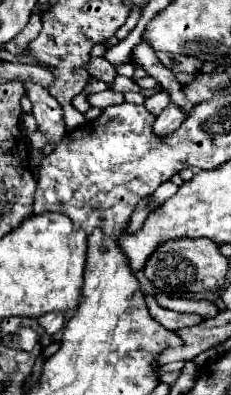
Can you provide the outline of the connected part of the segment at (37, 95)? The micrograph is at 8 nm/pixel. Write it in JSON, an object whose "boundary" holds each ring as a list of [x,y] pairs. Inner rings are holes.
{"boundary":[[[24,82],[24,88],[26,88],[26,96],[34,104],[32,114],[38,122],[40,132],[48,136],[48,144],[56,144],[66,134],[64,120],[62,120],[62,114],[64,114],[62,106],[58,106],[58,100],[52,98],[50,92],[38,84]]]}

